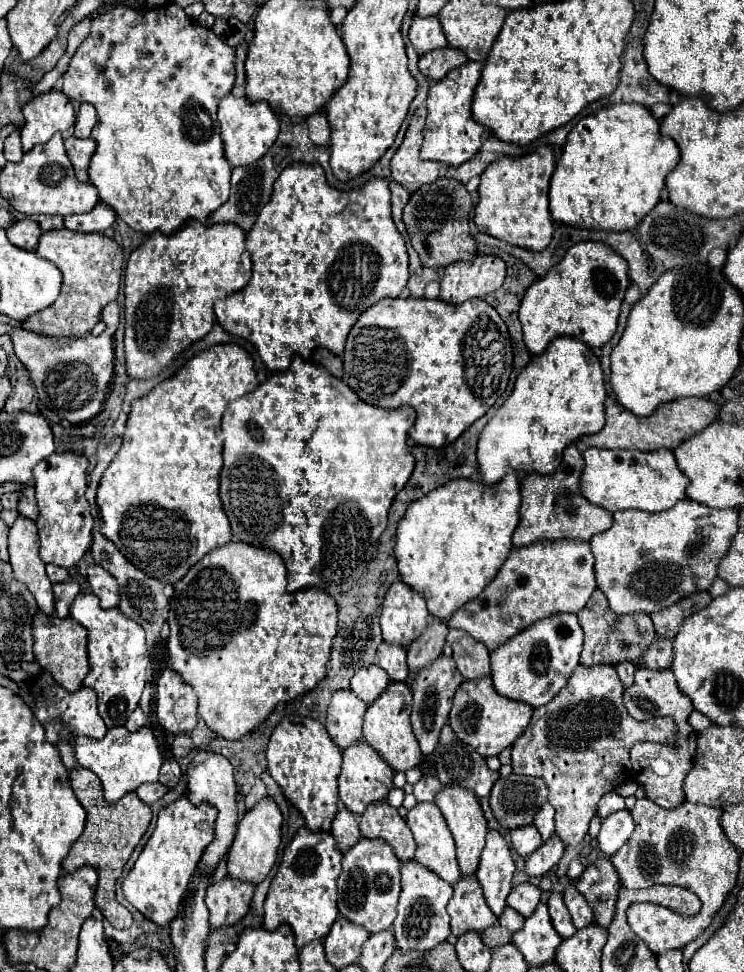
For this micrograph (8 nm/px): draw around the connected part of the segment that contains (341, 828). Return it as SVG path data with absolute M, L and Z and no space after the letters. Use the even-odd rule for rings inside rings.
M347 807L337 811L331 825L331 835L335 837L337 847L341 847L341 851L347 851L349 847L353 847L353 843L357 843L357 839L361 837L357 815L347 811Z

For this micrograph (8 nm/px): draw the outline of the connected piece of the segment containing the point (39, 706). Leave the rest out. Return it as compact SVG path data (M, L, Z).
M41 671L41 675L31 685L31 691L35 697L35 705L31 707L31 711L41 721L41 725L45 727L49 743L57 745L59 741L67 741L73 747L79 737L101 739L107 733L107 727L105 727L101 715L97 713L97 695L93 689L81 687L79 691L69 693L59 683L53 681L51 673Z

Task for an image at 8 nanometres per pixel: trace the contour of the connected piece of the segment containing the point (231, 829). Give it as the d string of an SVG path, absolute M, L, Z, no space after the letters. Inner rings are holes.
M193 749L191 755L189 755L189 765L187 765L185 777L187 777L187 793L189 793L187 797L191 799L191 803L199 805L199 803L207 801L207 803L211 803L219 809L219 817L217 817L217 823L215 823L215 839L205 849L205 853L201 857L201 865L197 865L199 871L209 871L209 869L217 867L217 863L229 851L231 841L235 837L237 785L235 785L235 779L233 779L233 767L231 767L229 759L223 757L221 753L213 753L213 751L205 751L205 749Z

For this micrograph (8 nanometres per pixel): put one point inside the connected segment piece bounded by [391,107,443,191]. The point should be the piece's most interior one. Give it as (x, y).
(408, 168)

